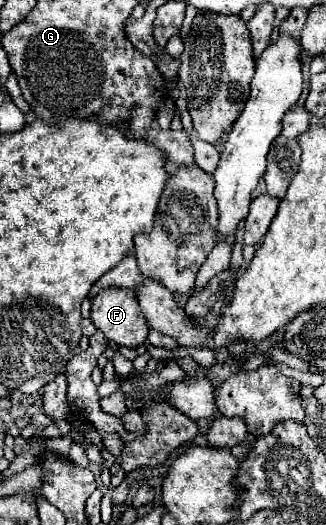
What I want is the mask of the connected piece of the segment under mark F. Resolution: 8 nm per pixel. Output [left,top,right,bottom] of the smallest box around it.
[92,289,148,349]

